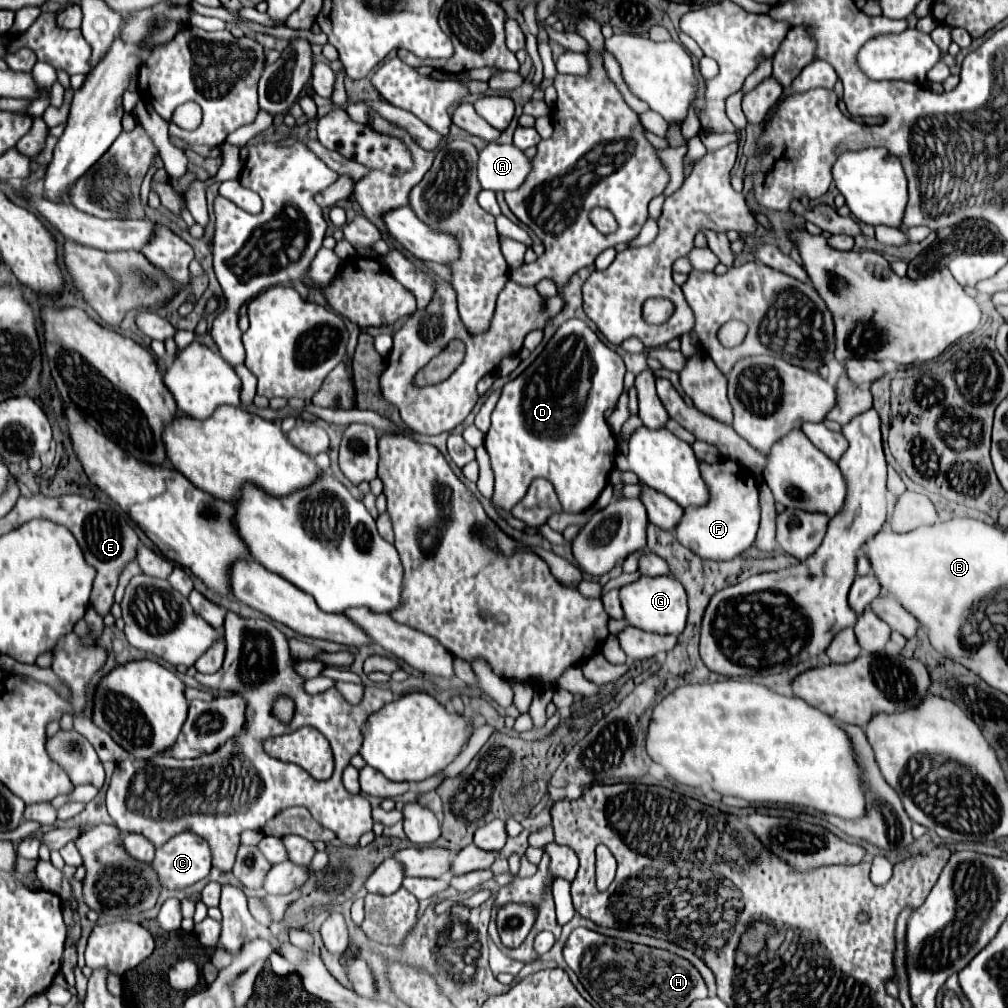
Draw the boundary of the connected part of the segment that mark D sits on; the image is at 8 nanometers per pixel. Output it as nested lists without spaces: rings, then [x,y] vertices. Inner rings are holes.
[[[575,317],[565,321],[545,345],[541,355],[517,379],[503,387],[499,403],[491,415],[485,449],[491,457],[491,469],[495,475],[493,503],[509,511],[525,497],[533,479],[545,477],[553,483],[555,493],[567,513],[581,513],[589,509],[609,483],[609,475],[615,467],[617,439],[605,421],[605,411],[617,405],[623,391],[623,375],[623,359],[609,349],[585,325],[585,321]]]

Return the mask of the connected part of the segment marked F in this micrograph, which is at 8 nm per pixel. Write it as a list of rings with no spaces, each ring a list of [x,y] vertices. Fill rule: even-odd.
[[[723,459],[715,465],[701,463],[701,471],[711,491],[711,503],[697,509],[685,509],[681,525],[677,525],[675,529],[677,539],[681,541],[681,545],[689,547],[693,553],[705,559],[727,561],[741,555],[755,541],[761,513],[757,481],[753,473],[749,473],[749,469],[729,459]]]

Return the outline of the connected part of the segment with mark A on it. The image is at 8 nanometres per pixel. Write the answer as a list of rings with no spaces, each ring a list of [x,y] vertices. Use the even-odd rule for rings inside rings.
[[[489,143],[479,151],[477,177],[483,189],[509,191],[517,189],[529,173],[531,161],[515,145]]]

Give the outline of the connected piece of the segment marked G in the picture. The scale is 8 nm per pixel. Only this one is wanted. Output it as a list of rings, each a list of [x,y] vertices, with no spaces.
[[[641,577],[639,581],[621,587],[621,605],[625,611],[625,619],[631,627],[661,633],[661,635],[681,635],[687,621],[687,593],[683,585],[671,577]]]

